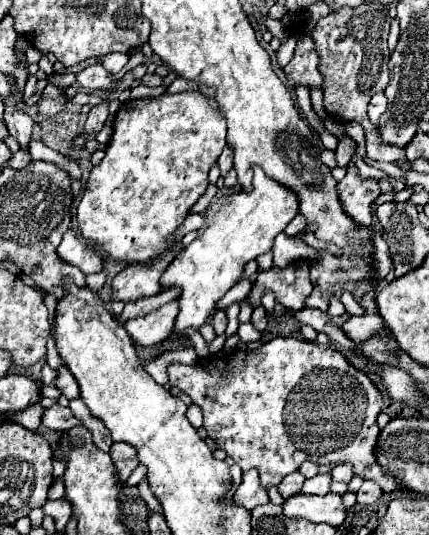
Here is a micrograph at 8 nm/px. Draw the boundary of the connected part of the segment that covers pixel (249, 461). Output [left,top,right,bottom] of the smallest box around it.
[168,336,396,492]

